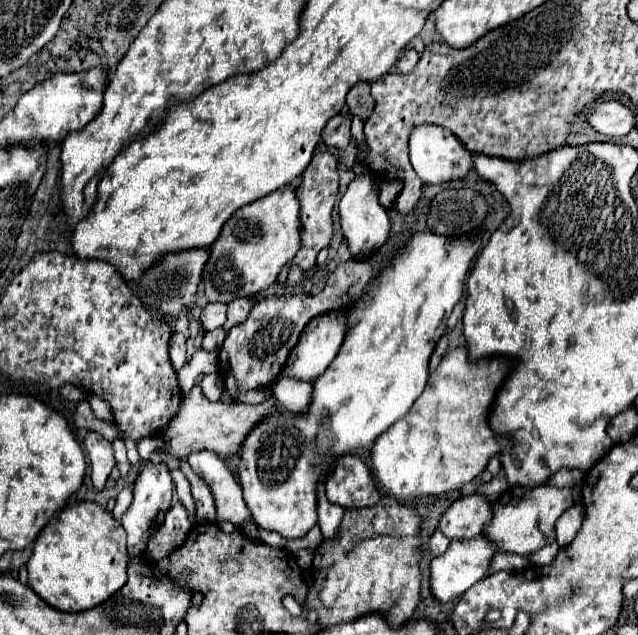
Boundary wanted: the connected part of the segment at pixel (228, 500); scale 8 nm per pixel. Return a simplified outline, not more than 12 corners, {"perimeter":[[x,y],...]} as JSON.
{"perimeter":[[205,450],[187,456],[211,488],[217,522],[251,520],[237,478]]}

